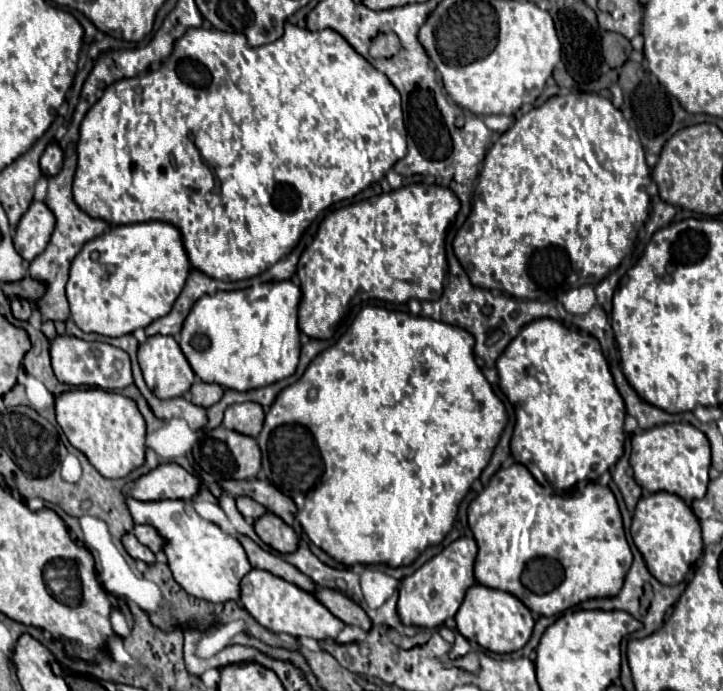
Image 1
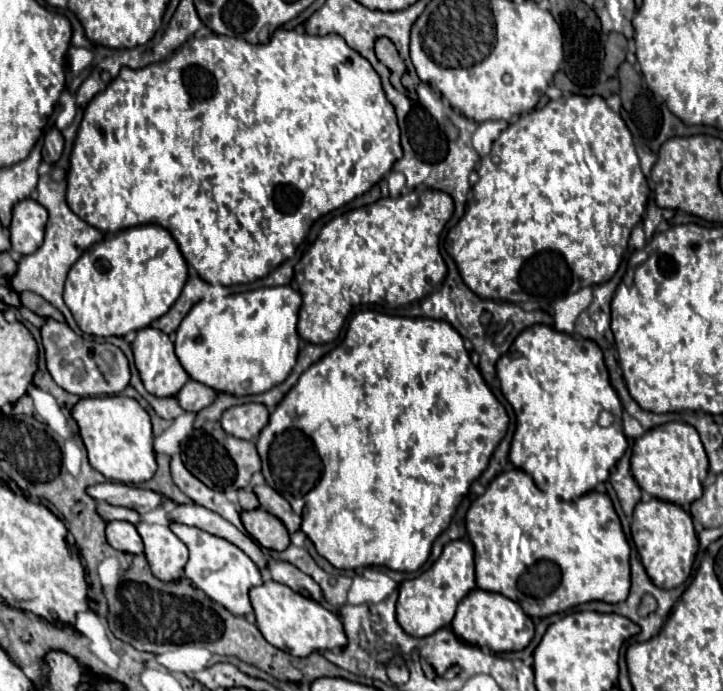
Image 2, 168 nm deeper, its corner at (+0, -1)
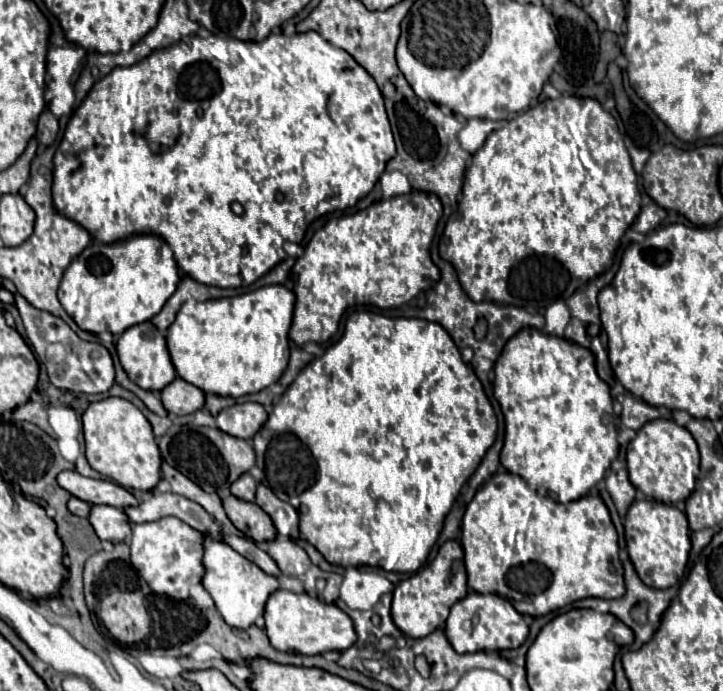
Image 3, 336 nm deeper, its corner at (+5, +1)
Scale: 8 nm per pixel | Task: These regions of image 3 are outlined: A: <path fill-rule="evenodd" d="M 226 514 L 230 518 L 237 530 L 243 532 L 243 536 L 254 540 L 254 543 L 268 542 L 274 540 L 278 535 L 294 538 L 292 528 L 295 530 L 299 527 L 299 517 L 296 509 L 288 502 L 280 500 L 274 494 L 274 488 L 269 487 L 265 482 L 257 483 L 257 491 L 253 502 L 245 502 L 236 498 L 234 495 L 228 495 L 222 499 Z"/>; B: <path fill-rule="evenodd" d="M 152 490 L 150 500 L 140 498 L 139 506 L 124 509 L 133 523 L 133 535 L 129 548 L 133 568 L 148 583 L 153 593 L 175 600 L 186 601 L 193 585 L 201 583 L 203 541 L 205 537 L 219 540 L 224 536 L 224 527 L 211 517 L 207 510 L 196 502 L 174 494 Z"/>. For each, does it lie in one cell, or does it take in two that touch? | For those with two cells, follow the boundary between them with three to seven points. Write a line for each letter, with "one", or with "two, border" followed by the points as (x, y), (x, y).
A: two, border (252, 502), (269, 517), (277, 533)
B: two, border (133, 523), (152, 521), (159, 517), (171, 515), (181, 519), (205, 536)

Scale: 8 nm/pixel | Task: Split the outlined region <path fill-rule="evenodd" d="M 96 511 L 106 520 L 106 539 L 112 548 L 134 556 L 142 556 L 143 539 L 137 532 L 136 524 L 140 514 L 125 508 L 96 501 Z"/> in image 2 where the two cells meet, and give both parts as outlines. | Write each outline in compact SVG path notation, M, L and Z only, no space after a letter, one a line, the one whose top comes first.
M96 501L96 511L106 522L123 520L124 522L131 522L131 524L136 525L140 519L140 514L135 512L135 510L123 506L107 504L107 502Z
M123 520L106 522L106 539L112 548L127 552L134 556L142 556L144 552L143 539L137 532L136 525Z

